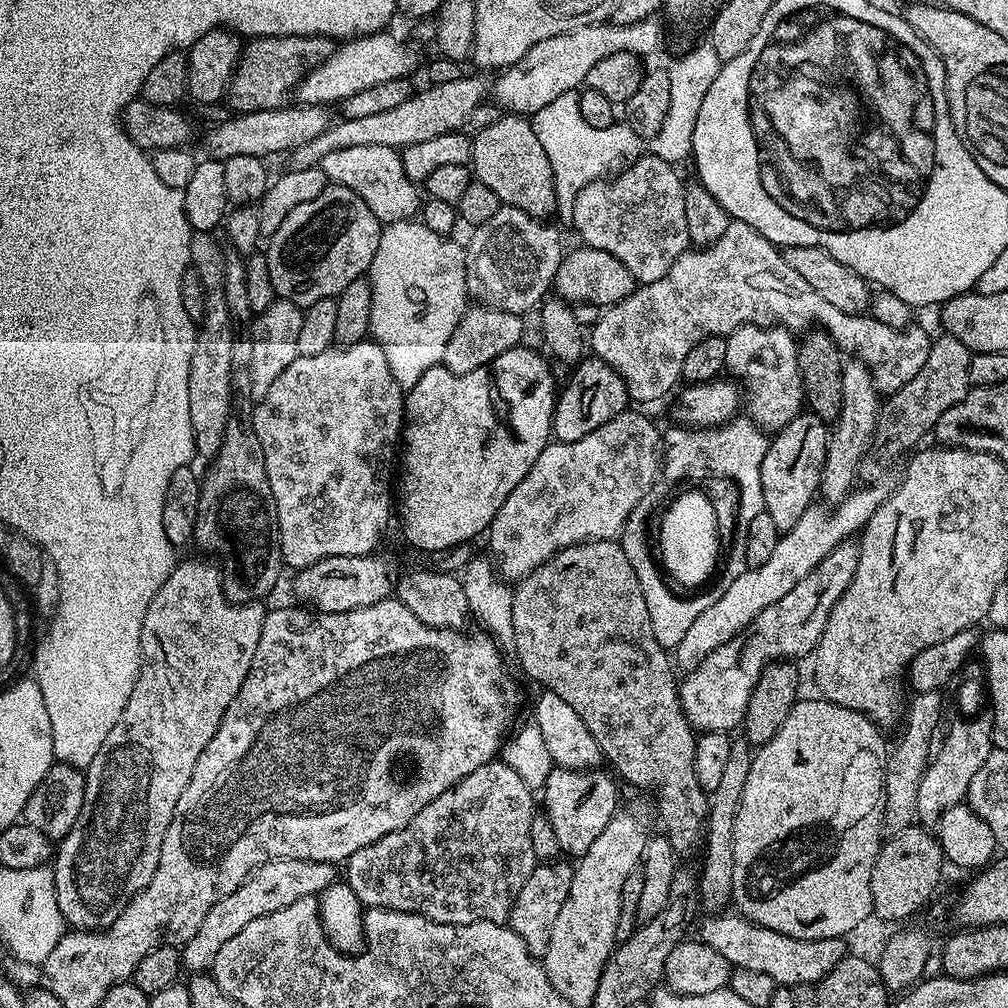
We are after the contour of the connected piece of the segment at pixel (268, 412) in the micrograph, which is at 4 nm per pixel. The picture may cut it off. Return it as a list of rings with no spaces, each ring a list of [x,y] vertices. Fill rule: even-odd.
[[[371,339],[358,342],[349,348],[333,346],[322,354],[313,356],[297,356],[282,374],[278,374],[277,380],[266,390],[261,400],[255,401],[252,414],[250,414],[251,432],[258,436],[262,444],[262,453],[265,454],[266,474],[269,476],[270,490],[273,491],[274,502],[277,508],[277,522],[280,525],[280,535],[283,537],[280,549],[284,555],[284,563],[289,569],[299,570],[318,562],[327,556],[370,556],[377,551],[380,539],[388,528],[388,515],[394,512],[394,468],[392,463],[398,460],[398,445],[402,440],[404,427],[404,402],[405,389],[390,374],[390,362],[386,362],[386,354]],[[340,480],[340,489],[332,488],[327,492],[331,484]],[[308,492],[308,504],[300,495]]]

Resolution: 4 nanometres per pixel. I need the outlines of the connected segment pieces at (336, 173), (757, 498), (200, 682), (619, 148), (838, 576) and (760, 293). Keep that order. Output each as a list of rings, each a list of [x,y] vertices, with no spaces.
[[[349,146],[322,158],[319,167],[331,183],[354,190],[384,224],[411,220],[422,207],[421,189],[406,174],[400,161],[400,152],[390,146]]]
[[[738,416],[715,428],[690,429],[675,426],[662,436],[663,483],[676,484],[680,478],[728,478],[740,488],[740,512],[736,522],[749,524],[755,515],[764,512],[761,466],[770,440],[765,431],[746,416]]]
[[[181,559],[166,578],[166,582],[162,582],[158,594],[154,594],[154,602],[150,602],[150,610],[146,610],[146,618],[142,618],[140,670],[136,673],[136,685],[126,702],[126,710],[122,710],[122,718],[118,718],[114,730],[110,730],[110,734],[106,734],[106,742],[102,742],[102,750],[98,750],[98,754],[94,754],[94,758],[86,765],[84,777],[86,798],[82,798],[82,814],[78,814],[78,822],[74,822],[74,830],[70,830],[70,834],[66,834],[55,849],[54,871],[56,873],[58,910],[62,910],[62,918],[69,929],[94,932],[109,928],[123,914],[125,906],[132,901],[132,897],[138,895],[154,878],[154,874],[158,870],[158,858],[162,854],[162,842],[166,838],[166,830],[170,830],[170,822],[174,818],[178,798],[182,798],[182,790],[186,790],[186,786],[190,782],[190,774],[194,774],[194,766],[198,762],[202,750],[206,750],[210,738],[214,738],[230,702],[234,702],[234,698],[254,662],[254,650],[258,650],[258,638],[262,638],[265,605],[260,602],[232,603],[224,592],[224,578],[219,567],[211,559],[200,559],[204,560]]]
[[[576,92],[554,98],[550,106],[542,106],[542,110],[534,113],[531,122],[534,134],[538,134],[538,142],[542,142],[542,150],[546,150],[546,158],[550,158],[550,170],[554,170],[556,207],[564,222],[571,221],[576,195],[585,186],[619,173],[642,152],[641,137],[633,136],[631,131],[616,132],[615,127],[594,130],[594,126],[588,125],[582,118],[580,98]]]
[[[855,539],[843,540],[828,557],[790,594],[778,598],[774,606],[766,606],[762,614],[754,618],[746,631],[734,640],[728,640],[713,650],[697,668],[691,669],[688,676],[679,681],[680,705],[684,716],[693,729],[700,732],[727,732],[739,729],[744,723],[744,715],[750,702],[750,694],[760,675],[769,662],[792,662],[795,656],[811,657],[816,644],[822,638],[822,630],[830,618],[830,610],[838,598],[850,586],[854,570],[858,570],[860,545]]]
[[[732,220],[726,226],[726,232],[722,234],[717,241],[708,247],[693,247],[687,252],[683,252],[674,262],[674,266],[670,266],[670,270],[662,277],[658,278],[658,282],[650,282],[649,284],[640,284],[636,291],[632,292],[626,298],[622,298],[617,302],[601,311],[600,320],[593,324],[590,328],[590,348],[594,351],[595,359],[601,360],[609,364],[611,368],[624,379],[624,385],[628,391],[629,401],[640,404],[652,404],[655,400],[660,400],[672,387],[675,389],[682,380],[682,362],[686,358],[686,354],[690,354],[690,346],[698,346],[698,342],[702,342],[702,338],[710,338],[711,336],[723,336],[725,338],[734,330],[738,330],[747,324],[763,324],[765,326],[779,326],[788,329],[793,334],[803,333],[805,330],[820,329],[828,333],[828,337],[840,347],[841,353],[847,354],[849,357],[861,360],[868,367],[870,374],[876,383],[876,391],[881,394],[891,394],[896,392],[900,387],[905,386],[906,382],[910,382],[914,378],[914,374],[922,369],[922,364],[926,362],[927,354],[931,350],[933,341],[928,338],[927,334],[920,328],[895,328],[892,324],[887,324],[884,320],[875,320],[872,314],[861,314],[859,316],[851,316],[842,310],[838,310],[838,306],[830,306],[830,302],[826,302],[826,298],[822,298],[822,294],[818,294],[815,290],[798,275],[798,270],[790,267],[790,262],[786,262],[782,255],[781,249],[773,244],[768,236],[758,234],[758,230],[754,230],[746,222],[741,220]]]

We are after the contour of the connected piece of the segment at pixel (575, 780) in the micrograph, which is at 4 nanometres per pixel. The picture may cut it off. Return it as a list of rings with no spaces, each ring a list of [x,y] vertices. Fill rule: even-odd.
[[[553,767],[550,778],[546,778],[546,786],[542,790],[544,796],[543,811],[554,825],[558,834],[561,853],[579,858],[586,850],[590,850],[594,838],[606,830],[606,822],[610,822],[618,811],[620,796],[616,793],[617,781],[607,771],[591,768],[559,768]]]

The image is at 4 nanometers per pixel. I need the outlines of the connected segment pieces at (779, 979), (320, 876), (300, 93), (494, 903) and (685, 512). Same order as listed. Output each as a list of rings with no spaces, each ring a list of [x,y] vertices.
[[[712,914],[704,918],[708,920],[701,919],[698,932],[700,941],[718,950],[718,954],[722,954],[722,958],[726,958],[733,968],[762,970],[762,974],[770,974],[778,986],[815,985],[826,974],[830,974],[830,970],[834,970],[834,966],[838,966],[838,962],[846,955],[843,939],[795,940],[781,932],[761,928],[739,914],[728,915]]]
[[[269,858],[265,864],[253,871],[234,894],[226,894],[202,918],[202,926],[198,926],[198,934],[182,945],[182,964],[189,973],[204,974],[214,966],[214,958],[218,958],[218,950],[242,930],[242,926],[250,926],[254,918],[262,918],[274,910],[282,910],[290,906],[290,902],[298,902],[298,898],[316,896],[325,892],[330,885],[337,883],[337,869],[331,864],[313,862],[313,860],[273,860]]]
[[[381,30],[371,34],[362,34],[349,39],[337,47],[312,72],[304,76],[304,80],[294,93],[295,99],[302,104],[318,104],[321,106],[339,105],[350,94],[359,94],[369,86],[379,86],[382,82],[402,80],[411,77],[416,68],[416,52],[407,48],[396,36],[391,36],[388,30]]]
[[[497,758],[490,761],[489,764],[478,766],[478,770],[474,770],[474,774],[466,774],[466,778],[462,778],[454,787],[446,790],[446,794],[438,794],[438,798],[434,798],[434,802],[430,802],[430,806],[422,806],[422,810],[418,810],[418,814],[414,814],[412,821],[406,826],[402,826],[402,830],[394,830],[390,834],[378,838],[378,842],[374,842],[370,846],[362,846],[362,850],[358,850],[346,862],[346,868],[348,868],[346,882],[350,886],[350,890],[354,890],[354,894],[365,909],[389,908],[399,912],[418,912],[422,916],[429,916],[434,922],[443,924],[469,924],[479,920],[504,924],[511,917],[518,892],[522,890],[522,886],[526,886],[526,878],[530,878],[530,874],[538,863],[534,854],[534,846],[530,846],[530,822],[534,815],[532,796],[534,796],[533,789],[528,788],[526,782],[522,782],[522,778],[518,778],[518,774],[514,774],[514,770],[510,770],[510,766],[504,763],[503,759]]]
[[[688,490],[678,495],[669,506],[662,518],[660,526],[660,537],[658,543],[661,551],[665,554],[668,567],[684,583],[695,583],[700,580],[707,580],[712,574],[715,565],[713,563],[716,551],[722,546],[722,538],[715,533],[715,527],[720,523],[720,516],[716,512],[713,502],[698,490]]]

